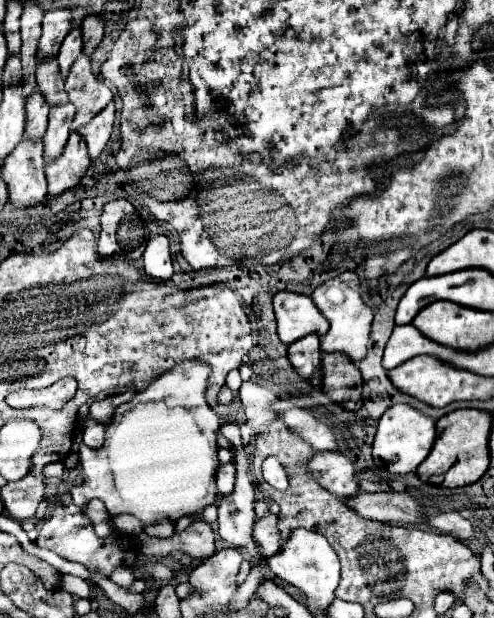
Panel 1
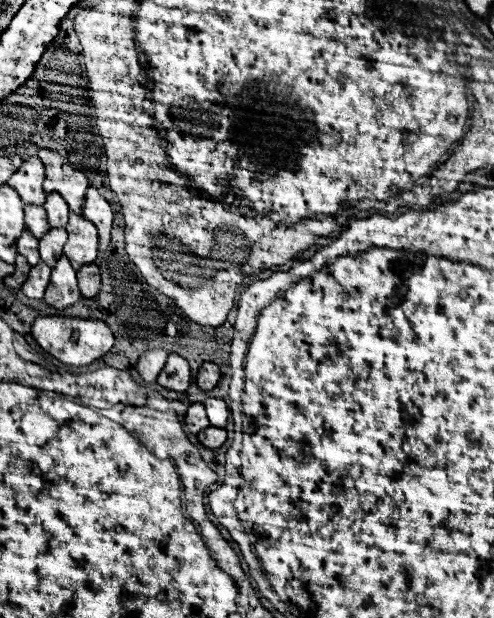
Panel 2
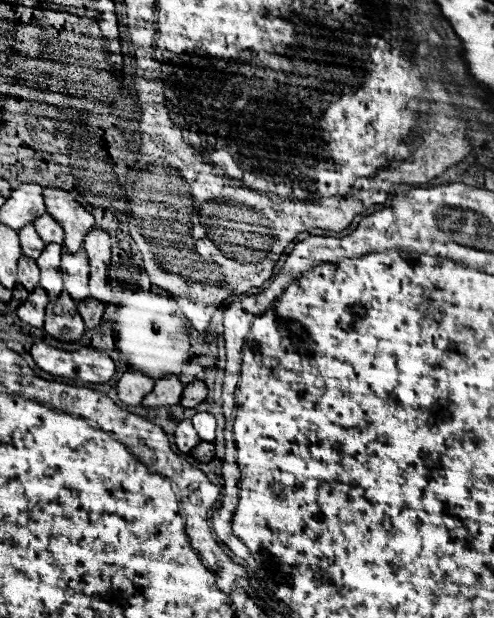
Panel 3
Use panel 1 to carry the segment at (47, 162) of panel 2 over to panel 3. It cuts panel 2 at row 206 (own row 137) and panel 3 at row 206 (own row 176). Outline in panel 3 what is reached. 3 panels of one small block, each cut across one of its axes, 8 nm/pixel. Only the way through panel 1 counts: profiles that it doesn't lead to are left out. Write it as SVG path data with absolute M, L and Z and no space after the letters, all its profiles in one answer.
M44 188L44 202L48 214L64 228L66 252L78 252L86 240L86 234L94 228L94 216L86 212L68 192L58 188Z

